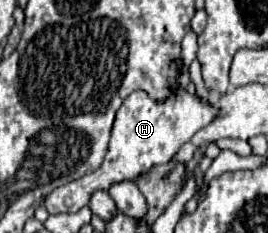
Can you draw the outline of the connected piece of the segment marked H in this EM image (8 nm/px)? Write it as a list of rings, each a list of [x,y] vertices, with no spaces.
[[[178,88],[168,100],[162,102],[152,100],[146,92],[132,92],[116,112],[108,152],[102,166],[94,174],[86,174],[52,190],[44,198],[48,214],[56,214],[56,204],[60,206],[60,212],[74,212],[78,210],[78,204],[88,204],[90,194],[96,188],[110,188],[116,182],[134,180],[138,174],[150,170],[152,166],[172,160],[182,144],[186,144],[200,128],[208,126],[214,118],[216,108],[210,102],[198,98],[196,94],[188,94],[182,88]]]

